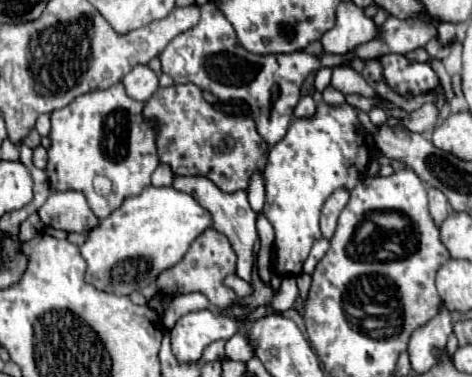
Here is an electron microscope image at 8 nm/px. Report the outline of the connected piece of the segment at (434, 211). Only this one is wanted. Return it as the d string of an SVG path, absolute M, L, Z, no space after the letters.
M429 187L427 193L429 193L429 211L431 211L431 217L433 217L435 225L439 227L445 221L445 217L449 217L449 213L451 213L449 201L447 201L447 197L439 189Z

